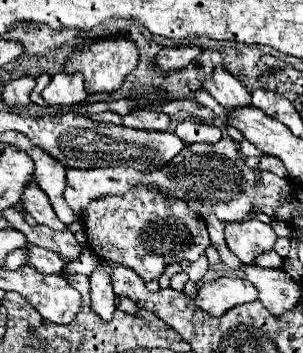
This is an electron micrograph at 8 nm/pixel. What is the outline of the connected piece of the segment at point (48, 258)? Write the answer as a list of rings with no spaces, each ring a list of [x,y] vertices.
[[[29,244],[27,250],[29,250],[27,264],[39,270],[41,274],[61,274],[67,266],[67,262],[53,251],[37,248],[33,244]]]

